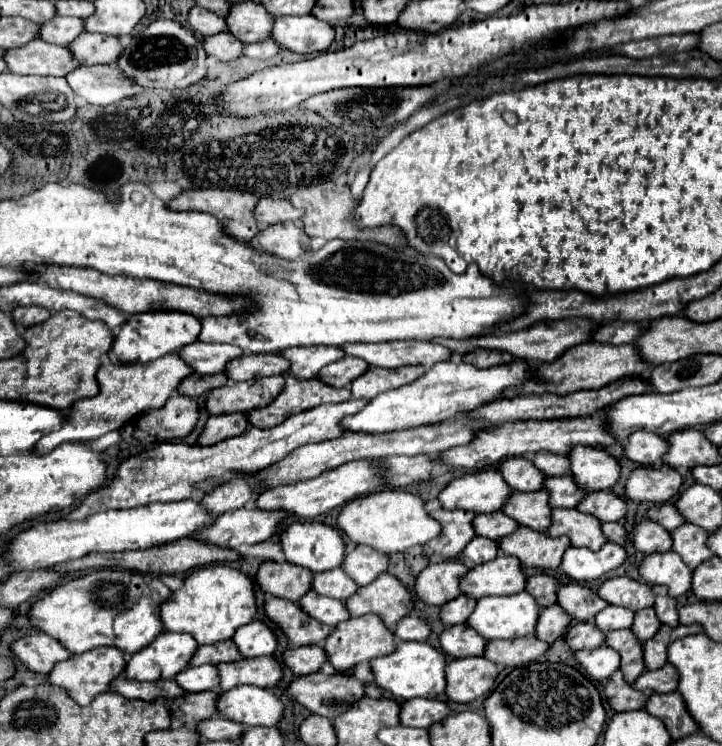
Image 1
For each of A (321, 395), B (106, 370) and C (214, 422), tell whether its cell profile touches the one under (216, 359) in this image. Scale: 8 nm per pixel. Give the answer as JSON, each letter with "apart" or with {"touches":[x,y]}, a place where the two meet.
{"A":"apart","B":{"touches":[185,362]},"C":"apart"}

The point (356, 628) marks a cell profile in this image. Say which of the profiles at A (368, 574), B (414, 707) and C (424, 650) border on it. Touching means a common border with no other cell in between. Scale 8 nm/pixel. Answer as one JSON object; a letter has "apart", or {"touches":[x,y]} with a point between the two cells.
{"A":"apart","B":"apart","C":{"touches":[388,653]}}

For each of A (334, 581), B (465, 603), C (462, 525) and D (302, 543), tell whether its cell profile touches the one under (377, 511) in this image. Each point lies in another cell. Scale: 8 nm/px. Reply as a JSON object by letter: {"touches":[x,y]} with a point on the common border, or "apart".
{"A":"apart","B":"apart","C":{"touches":[441,528]},"D":{"touches":[342,533]}}

